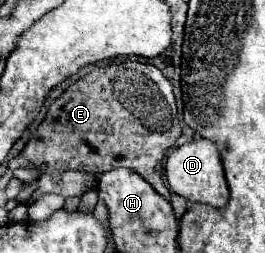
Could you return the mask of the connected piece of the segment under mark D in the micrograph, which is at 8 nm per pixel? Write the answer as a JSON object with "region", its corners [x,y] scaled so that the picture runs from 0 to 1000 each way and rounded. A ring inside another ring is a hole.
{"region":[[[736,542],[728,557],[668,581],[623,644],[623,700],[668,771],[698,779],[721,802],[781,802],[804,818],[842,818],[864,787],[864,747],[857,747],[857,708],[842,676],[842,636],[819,565],[774,542]]]}

